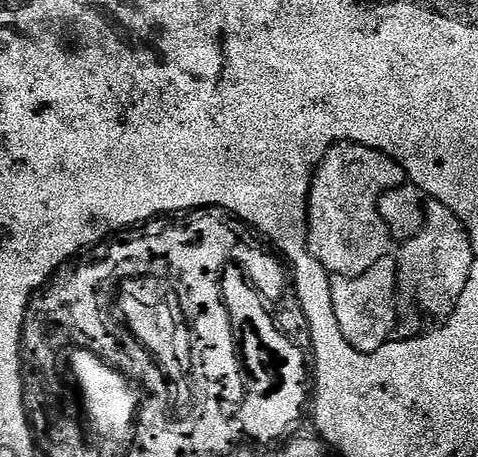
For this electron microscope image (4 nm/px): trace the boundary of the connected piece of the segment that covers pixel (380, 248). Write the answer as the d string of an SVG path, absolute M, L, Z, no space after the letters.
M338 142L317 165L313 183L309 189L309 231L307 244L311 256L323 264L323 268L335 278L363 276L371 264L379 264L390 253L391 239L383 216L379 216L379 200L389 190L406 185L405 169L375 148L360 146L354 142Z

